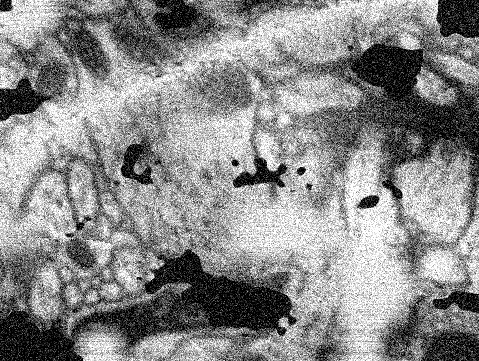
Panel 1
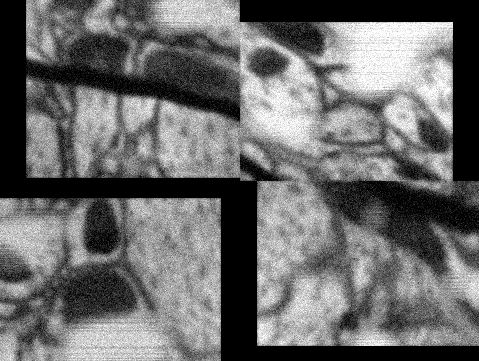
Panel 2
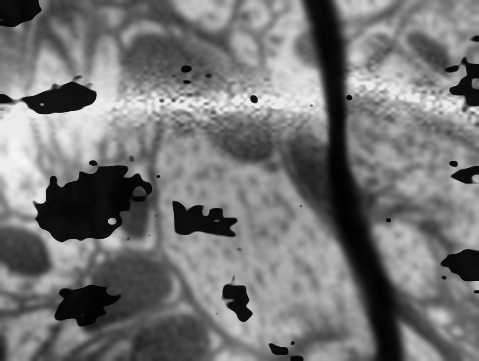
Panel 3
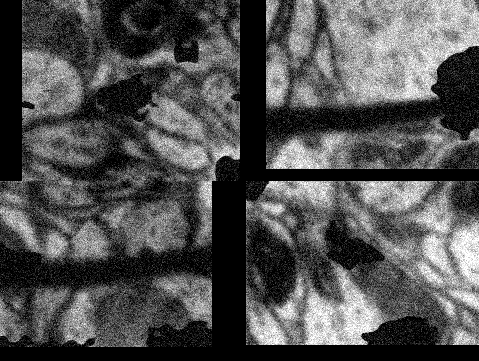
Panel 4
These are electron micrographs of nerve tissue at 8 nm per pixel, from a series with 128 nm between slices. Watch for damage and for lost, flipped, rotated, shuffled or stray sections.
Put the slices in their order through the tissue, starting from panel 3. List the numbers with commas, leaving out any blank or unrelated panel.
3, 2, 4, 1

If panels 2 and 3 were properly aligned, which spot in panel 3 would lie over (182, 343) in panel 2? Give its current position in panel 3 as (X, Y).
(223, 325)

